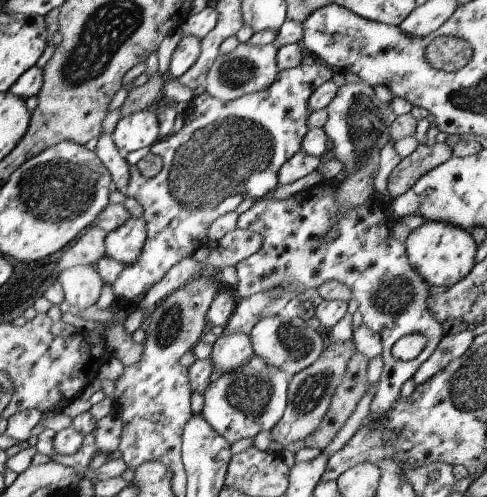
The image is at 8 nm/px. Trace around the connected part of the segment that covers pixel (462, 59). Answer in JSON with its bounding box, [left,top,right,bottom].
[424,36,471,71]

